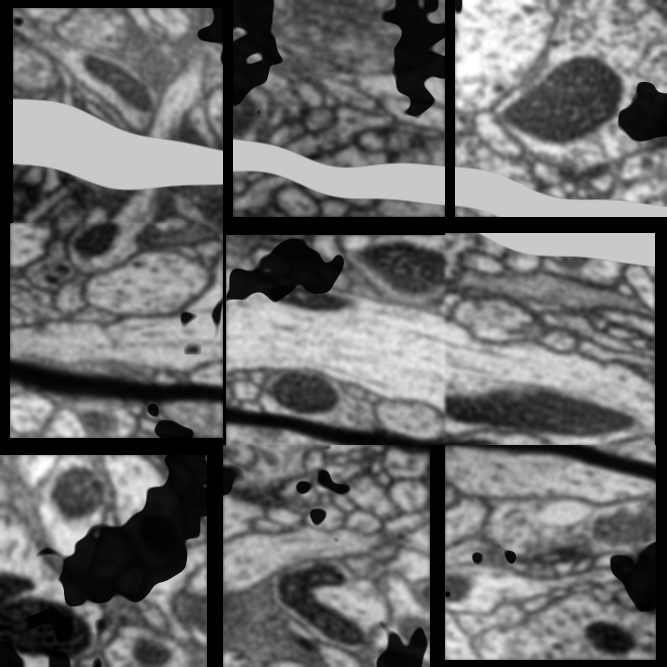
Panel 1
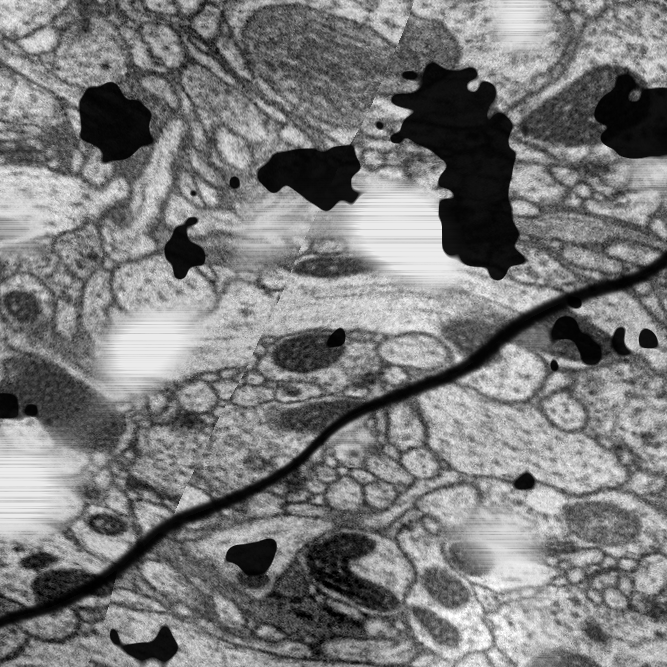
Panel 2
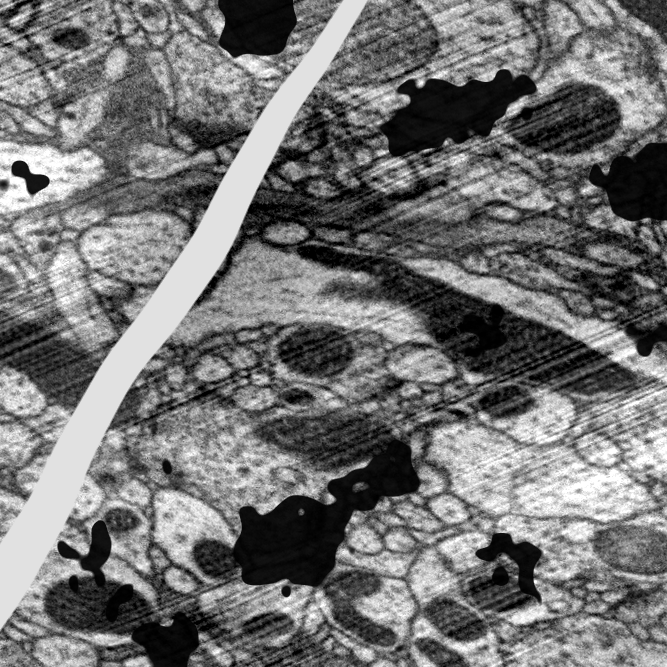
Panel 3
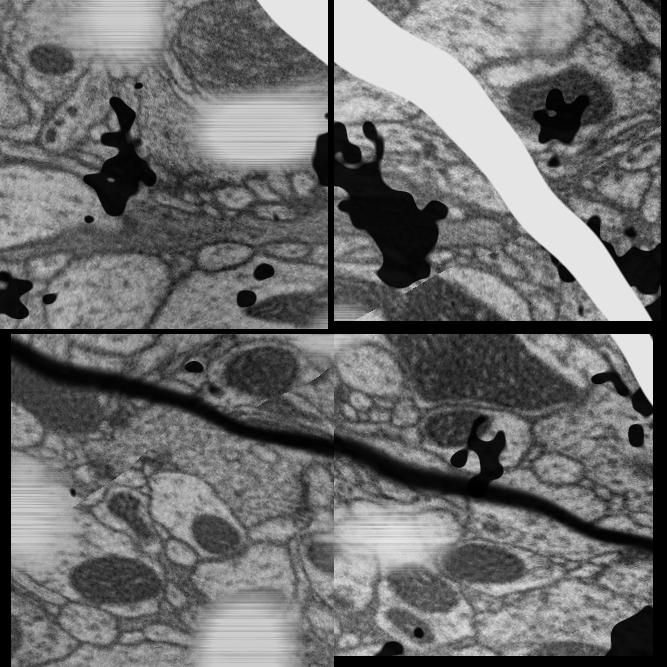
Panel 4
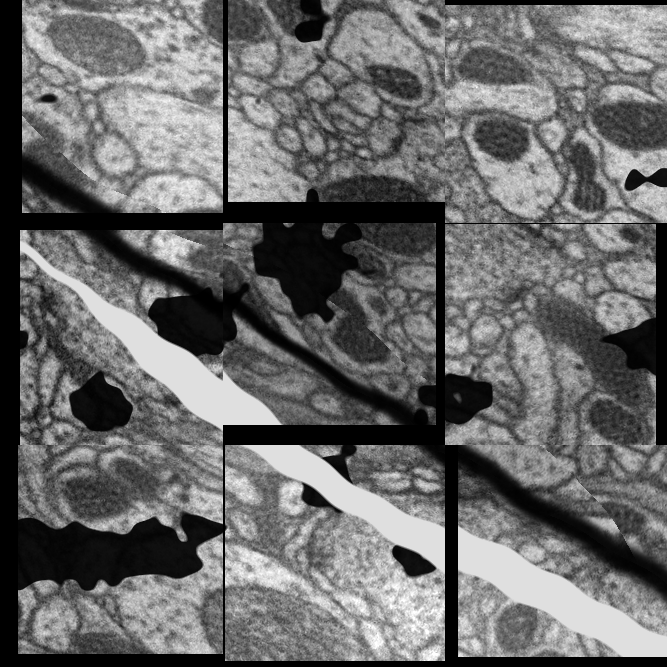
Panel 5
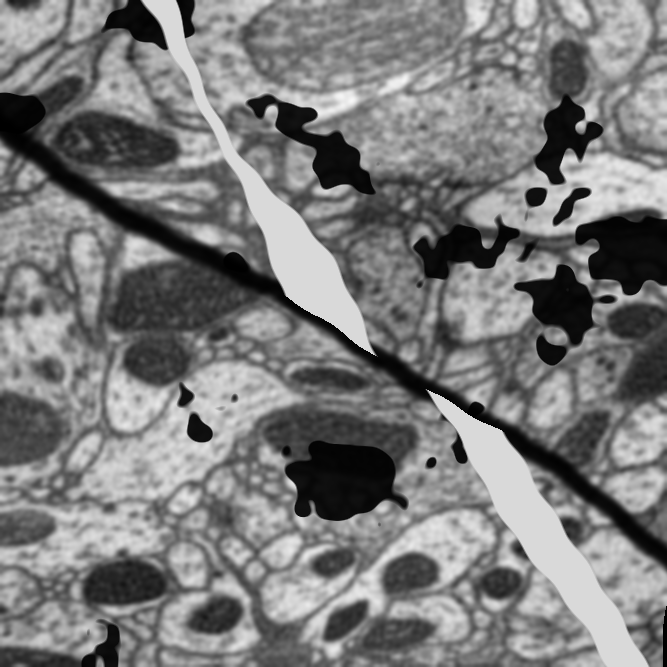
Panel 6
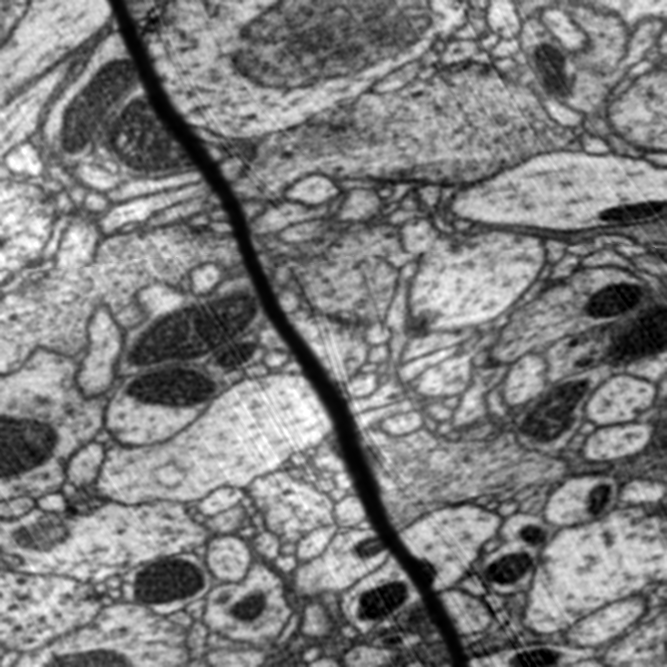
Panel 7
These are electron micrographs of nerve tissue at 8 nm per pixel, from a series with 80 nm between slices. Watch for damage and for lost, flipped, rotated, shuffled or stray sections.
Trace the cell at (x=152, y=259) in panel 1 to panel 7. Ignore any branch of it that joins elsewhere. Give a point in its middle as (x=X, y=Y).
(x=471, y=278)

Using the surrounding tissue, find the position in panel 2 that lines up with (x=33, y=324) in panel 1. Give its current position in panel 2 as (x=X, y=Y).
(x=56, y=314)

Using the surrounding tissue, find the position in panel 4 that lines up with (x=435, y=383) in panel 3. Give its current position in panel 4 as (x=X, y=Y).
(x=385, y=401)

